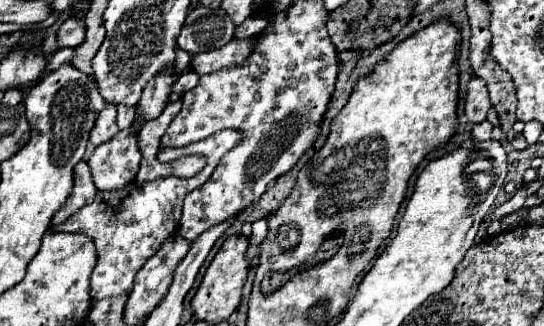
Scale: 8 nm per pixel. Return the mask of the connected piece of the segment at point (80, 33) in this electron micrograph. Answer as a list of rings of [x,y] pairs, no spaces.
[[[70,16],[66,22],[62,22],[62,26],[58,30],[58,44],[76,48],[84,42],[84,32],[86,32],[84,20],[76,18],[76,16]]]

